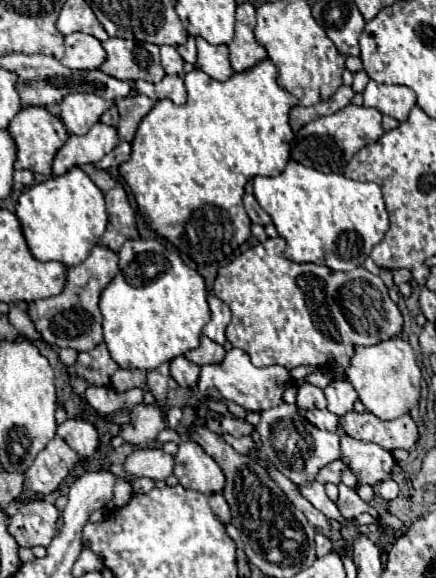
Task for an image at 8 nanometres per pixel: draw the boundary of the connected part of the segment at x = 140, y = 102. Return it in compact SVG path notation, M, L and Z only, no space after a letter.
M136 93L132 97L120 97L114 103L116 103L118 113L120 113L118 133L126 141L132 141L132 137L134 137L134 133L138 129L138 123L150 113L150 109L156 105L156 101L142 95L142 93Z

